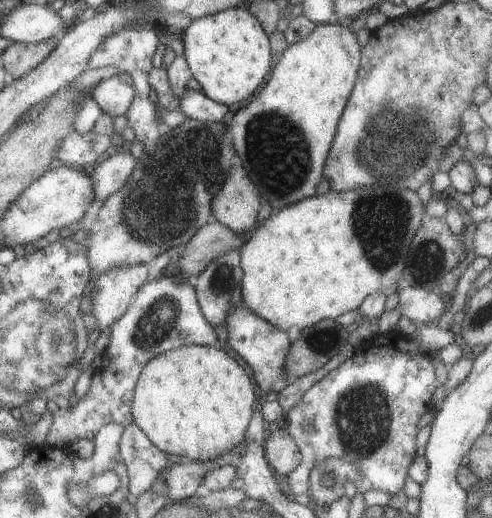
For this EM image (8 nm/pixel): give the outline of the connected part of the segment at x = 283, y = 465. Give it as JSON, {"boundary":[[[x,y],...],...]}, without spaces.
{"boundary":[[[285,429],[267,431],[264,451],[271,468],[280,479],[287,478],[302,461],[298,446]]]}

